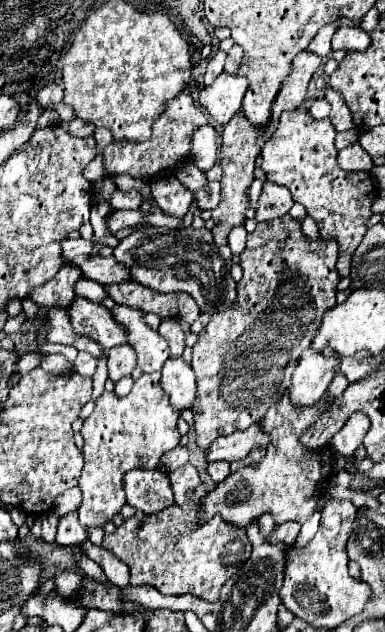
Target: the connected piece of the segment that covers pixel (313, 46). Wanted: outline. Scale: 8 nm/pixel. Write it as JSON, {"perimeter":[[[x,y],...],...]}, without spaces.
{"perimeter":[[[342,17],[326,24],[326,26],[314,36],[314,40],[310,42],[308,50],[314,52],[314,54],[318,54],[318,56],[324,56],[324,58],[326,58],[326,56],[330,54],[330,50],[332,50],[332,48],[328,48],[328,46],[330,46],[330,40],[332,40],[334,32],[342,26],[357,27],[359,24],[360,22],[350,20],[346,17]]]}

